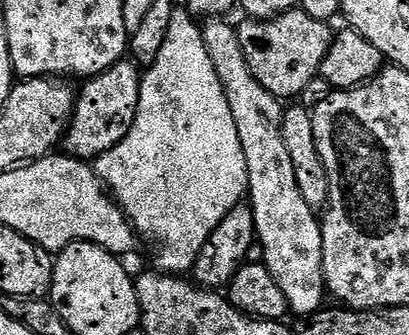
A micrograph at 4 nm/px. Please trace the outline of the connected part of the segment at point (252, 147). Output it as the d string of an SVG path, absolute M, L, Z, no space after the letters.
M212 16L203 23L200 35L206 44L206 52L210 52L214 72L218 72L218 80L224 86L230 112L234 112L234 128L238 128L238 140L248 169L247 197L256 221L256 237L265 252L264 267L270 276L274 276L278 288L282 288L293 315L317 314L326 306L321 219L317 211L302 200L298 180L294 180L294 163L290 161L290 152L286 152L286 140L282 140L285 107L281 99L266 92L266 88L254 80L254 72L250 72L250 64L246 64L242 40L238 40L235 25L231 26L223 17Z

